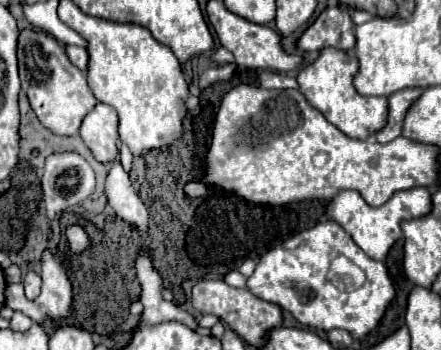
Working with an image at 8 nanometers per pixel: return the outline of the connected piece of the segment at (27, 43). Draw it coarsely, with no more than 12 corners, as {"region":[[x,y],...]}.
{"region":[[34,27],[20,29],[18,71],[30,107],[76,135],[98,103],[86,71]]}

